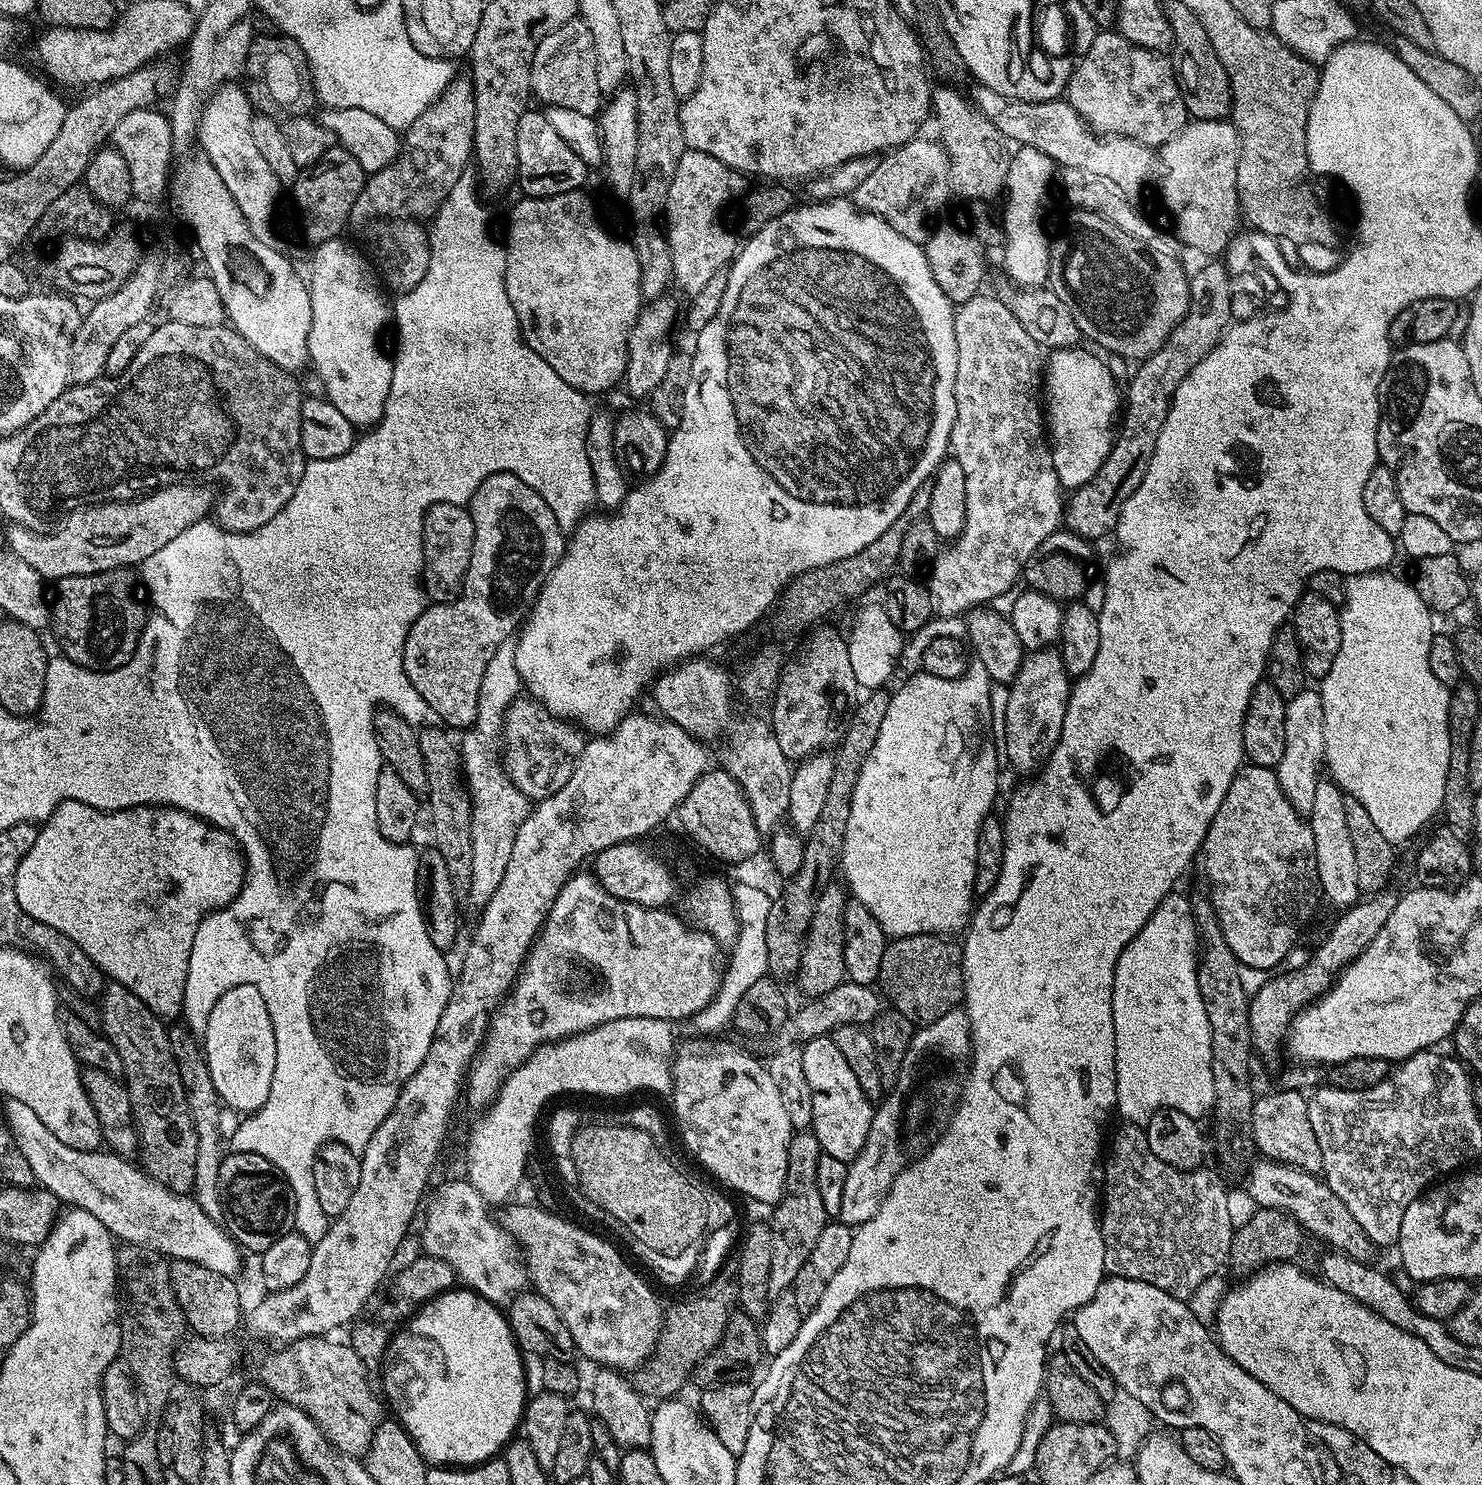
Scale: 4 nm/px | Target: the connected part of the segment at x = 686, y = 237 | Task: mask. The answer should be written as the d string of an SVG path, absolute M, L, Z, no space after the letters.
M685 150L682 158L678 162L678 170L674 174L674 178L668 187L668 199L674 205L680 208L696 208L696 216L700 219L700 225L697 228L672 228L666 232L667 242L672 250L673 272L672 279L675 287L678 286L682 291L687 292L689 297L698 294L702 286L705 286L714 274L720 269L727 269L730 264L730 252L728 256L728 236L719 228L718 225L712 224L712 208L720 208L728 200L728 191L732 188L732 179L734 173L730 166L726 166L722 162L718 162L718 158L710 158L710 154L702 154Z

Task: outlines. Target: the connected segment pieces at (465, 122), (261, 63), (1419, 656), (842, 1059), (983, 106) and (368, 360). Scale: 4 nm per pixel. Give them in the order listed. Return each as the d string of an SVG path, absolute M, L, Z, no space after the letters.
M457 75L452 81L451 88L444 93L440 99L436 100L429 106L425 112L418 114L418 118L414 118L414 122L409 126L402 136L402 143L400 146L400 154L397 156L396 161L390 166L386 166L382 170L371 173L365 179L364 189L362 194L358 194L358 202L354 202L354 210L348 216L348 222L351 228L351 231L356 231L360 235L360 240L362 243L368 247L367 255L373 256L376 259L376 264L380 267L379 275L382 277L384 275L383 283L387 285L389 289L393 288L393 293L403 294L409 292L414 286L418 286L418 282L422 282L422 278L426 278L426 270L430 266L430 258L432 257L432 241L430 239L430 232L426 225L431 221L432 217L436 215L436 211L440 208L440 203L448 196L448 191L454 186L454 182L462 174L462 169L460 168L464 164L464 159L469 159L470 149L472 143L474 142L474 110L476 109L476 90L472 85L471 79L467 75L460 76Z
M283 34L257 35L249 48L248 61L245 63L242 76L244 80L248 79L248 84L246 83L248 101L261 116L272 116L275 120L283 122L291 116L307 116L313 111L312 107L317 107L316 87L312 81L312 71L306 54L288 36Z
M1392 570L1364 572L1360 576L1347 577L1344 585L1344 602L1339 609L1340 633L1342 642L1338 650L1338 658L1334 658L1334 666L1330 666L1330 674L1319 681L1318 691L1322 698L1322 714L1324 715L1324 764L1330 771L1331 779L1340 785L1347 795L1353 796L1370 814L1374 826L1382 830L1382 835L1393 846L1400 846L1403 840L1408 840L1432 815L1439 813L1443 806L1443 795L1446 787L1446 772L1449 769L1450 730L1447 728L1447 706L1450 690L1438 678L1434 678L1434 670L1430 670L1430 642L1434 635L1432 629L1433 613L1422 602L1411 583L1408 584L1400 576L1395 576Z
M831 1035L819 1036L803 1045L802 1070L806 1070L806 1082L810 1082L812 1095L812 1127L820 1143L820 1151L830 1158L851 1162L866 1146L866 1134L870 1134L874 1104L858 1086L846 1054L834 1046Z
M976 86L973 92L970 92L971 99L983 116L1004 135L1004 139L1016 146L1025 148L1037 148L1049 156L1061 169L1080 167L1093 174L1098 174L1102 178L1110 178L1122 194L1136 198L1144 188L1144 183L1154 176L1154 152L1149 145L1138 142L1129 136L1105 136L1097 135L1089 128L1088 123L1076 113L1074 106L1068 104L1067 99L1057 98L1054 100L1015 100L1009 96L998 94L994 90L983 86Z
M344 238L317 244L313 252L316 253L312 256L312 277L309 275L306 280L312 311L308 358L311 367L316 367L316 372L324 383L323 395L327 400L338 406L340 413L346 414L353 428L368 430L380 423L386 398L390 394L393 357L389 353L387 356L380 349L380 331L383 330L384 323L387 320L389 323L390 320L390 300L384 297L385 289L378 283L377 277L368 273L368 268L364 265L365 257L360 257Z

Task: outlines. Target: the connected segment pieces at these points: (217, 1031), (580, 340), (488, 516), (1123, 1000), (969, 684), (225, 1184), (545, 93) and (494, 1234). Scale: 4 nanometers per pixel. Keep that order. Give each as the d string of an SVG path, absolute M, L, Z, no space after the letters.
M253 984L234 986L226 991L214 1005L206 1030L202 1033L204 1057L210 1066L210 1078L214 1078L214 1090L218 1090L221 1104L233 1108L239 1114L259 1111L270 1092L271 1079L274 1078L275 1036L270 1010L266 1010L266 998Z
M577 190L566 194L554 194L553 196L530 196L520 198L520 201L512 208L512 213L508 216L508 240L506 239L506 251L508 261L506 262L506 294L510 294L510 302L518 314L520 323L520 333L524 336L524 341L533 348L540 357L574 390L585 394L592 392L604 392L607 388L619 385L624 378L624 371L628 362L628 339L630 330L636 324L636 317L639 316L642 307L640 294L640 266L638 254L635 253L635 246L627 239L615 236L610 229L604 225L604 220L600 217L600 212L596 209L596 204L587 196L587 191Z
M513 472L487 476L482 486L474 490L470 511L476 537L464 579L464 595L453 604L429 603L424 613L413 622L404 643L404 672L414 690L426 698L433 713L437 717L440 715L445 720L443 723L452 730L471 728L478 714L478 694L482 674L486 674L486 662L494 658L498 646L509 639L508 635L525 623L533 604L540 597L541 588L566 551L565 529L558 526L558 518L554 518L554 510L550 510L546 498L526 486L526 482Z
M1173 894L1154 910L1135 938L1122 950L1112 987L1114 1042L1116 1043L1116 1108L1130 1124L1147 1125L1160 1108L1182 1110L1197 1118L1213 1111L1214 1072L1210 1050L1210 1022L1198 990L1198 933L1189 897Z
M977 667L969 670L956 680L943 680L933 676L921 675L921 680L908 680L895 693L891 693L886 710L886 718L882 718L882 730L878 730L878 742L874 742L874 750L862 762L862 770L858 774L858 782L854 786L854 798L850 802L850 822L846 822L846 842L842 846L839 871L844 872L843 883L847 891L874 918L880 920L885 936L913 936L914 934L956 934L969 923L974 911L974 878L976 877L976 855L978 854L978 834L982 830L982 822L993 811L992 803L996 800L996 775L1000 772L1001 761L998 759L998 744L992 741L992 696L994 685L989 680L986 670Z
M229 1151L220 1167L218 1186L220 1203L228 1215L226 1231L241 1249L249 1248L255 1254L262 1254L279 1236L293 1231L296 1201L287 1178L274 1162L254 1153Z
M577 18L566 22L540 40L532 59L532 92L544 106L566 107L590 117L601 111L594 38L584 20Z
M467 1178L452 1180L449 1182L449 1184L442 1185L436 1193L434 1192L435 1191L431 1193L431 1196L433 1195L432 1201L430 1201L430 1196L430 1199L426 1204L426 1212L428 1208L428 1221L425 1222L424 1229L422 1229L420 1232L420 1244L422 1247L424 1247L421 1249L423 1249L423 1251L429 1256L433 1256L434 1258L442 1258L442 1262L446 1262L448 1265L450 1265L450 1267L455 1270L457 1277L459 1277L459 1279L463 1281L463 1283L467 1285L467 1287L471 1289L471 1291L477 1292L479 1296L486 1297L487 1300L489 1300L494 1305L510 1305L512 1300L515 1299L516 1296L520 1295L520 1293L523 1293L530 1284L528 1278L528 1269L526 1267L525 1261L522 1259L522 1249L520 1245L516 1243L516 1239L514 1239L512 1235L510 1235L510 1233L508 1233L507 1230L505 1230L505 1228L503 1228L503 1226L498 1223L497 1217L495 1220L495 1218L492 1217L490 1213L488 1213L488 1211L490 1211L490 1205L488 1201L485 1200L484 1195L480 1191L478 1191L474 1186L471 1185Z

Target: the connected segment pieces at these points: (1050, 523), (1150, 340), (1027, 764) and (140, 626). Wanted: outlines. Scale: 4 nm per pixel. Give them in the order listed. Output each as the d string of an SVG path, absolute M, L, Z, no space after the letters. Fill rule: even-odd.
M978 294L970 298L965 304L955 309L956 321L954 322L954 334L958 346L958 374L954 382L954 398L956 399L956 421L952 427L952 443L950 445L951 455L962 464L963 473L966 474L966 522L962 526L960 535L955 541L949 543L937 555L931 566L930 575L926 580L926 587L930 594L932 611L939 616L960 616L973 611L977 606L987 605L994 598L1009 595L1013 591L1016 580L1021 579L1024 564L1050 538L1050 534L1058 531L1062 524L1062 517L1066 512L1065 497L1060 497L1062 487L1058 474L1054 470L1054 458L1050 447L1049 437L1046 435L1046 416L1042 411L1042 377L1046 372L1046 356L1038 342L1034 342L1022 328L1022 323L1011 312L1009 306L1003 299L995 300L992 296Z
M1079 210L1069 213L1068 220L1072 223L1071 271L1067 273L1067 279L1071 295L1069 308L1077 322L1077 330L1081 337L1089 336L1090 339L1097 340L1106 351L1113 352L1124 360L1139 362L1150 358L1167 342L1190 306L1190 276L1187 271L1184 273L1185 265L1172 256L1156 256L1153 259L1139 240L1121 234L1118 226L1106 222L1106 218L1098 214ZM1103 236L1113 236L1117 239L1116 244L1110 245L1109 248L1100 244Z
M1032 650L1025 655L1018 674L1007 689L1008 701L1004 704L1002 756L1006 764L1008 759L1014 771L1036 774L1044 767L1060 741L1069 691L1070 677L1059 651Z
M115 568L114 570L106 570L105 572L99 572L98 574L86 574L85 576L71 576L70 578L62 578L56 585L56 600L54 596L54 603L51 605L50 608L50 628L51 631L56 631L56 640L60 643L59 651L63 653L63 655L67 656L69 660L72 660L75 664L77 664L80 668L94 668L97 670L107 670L109 668L120 668L123 664L128 664L130 662L130 658L136 652L136 647L138 646L138 642L140 641L140 636L144 633L144 626L146 623L146 608L140 605L140 600L136 597L136 588L132 585L132 575L133 573L129 571L127 568Z

